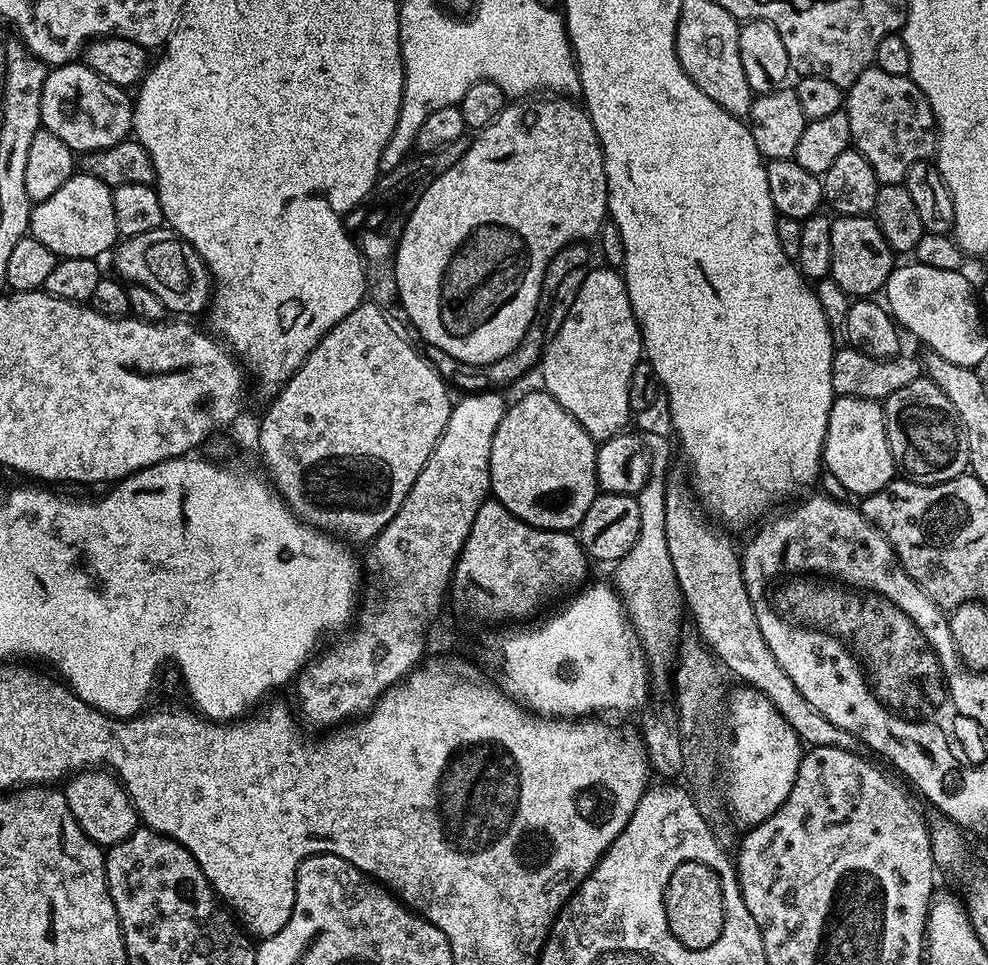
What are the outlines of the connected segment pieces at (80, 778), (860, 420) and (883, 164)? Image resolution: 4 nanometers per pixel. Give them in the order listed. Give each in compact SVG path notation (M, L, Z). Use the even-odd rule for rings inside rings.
M85 770L75 773L63 785L62 791L78 826L86 835L101 846L122 842L138 827L136 808L115 775L108 770ZM69 783L69 784L68 784ZM68 784L68 785L67 785Z
M836 396L833 399L822 464L826 472L846 491L853 492L856 498L874 494L894 479L898 469L892 458L881 401L853 396Z
M877 66L867 68L862 74L858 74L856 81L846 90L842 111L850 122L852 144L856 151L864 155L866 162L874 166L874 174L881 184L903 184L914 162L932 160L936 155L936 119L932 116L930 102L926 102L926 94L918 90L909 75L886 74L886 71Z

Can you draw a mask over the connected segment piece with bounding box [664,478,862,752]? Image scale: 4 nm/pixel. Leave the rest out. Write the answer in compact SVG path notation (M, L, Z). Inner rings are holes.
M669 479L664 490L664 501L666 502L666 547L670 550L670 562L674 566L676 585L680 587L680 595L686 605L686 610L688 604L688 610L696 622L697 630L700 631L701 637L699 636L699 639L704 646L727 671L729 668L740 679L740 682L766 694L770 698L770 702L774 702L774 706L782 714L782 718L786 718L786 722L790 722L790 726L796 731L798 738L808 748L834 746L842 750L860 752L862 745L859 738L850 734L850 730L842 730L838 726L834 726L834 722L822 718L822 714L818 714L818 710L814 710L814 706L810 706L810 702L806 702L806 698L802 698L798 686L794 686L794 682L790 682L790 674L786 674L786 670L782 670L782 666L778 666L778 658L774 658L774 654L770 654L770 646L766 646L766 638L762 638L762 630L758 630L758 618L754 618L754 606L750 602L750 594L746 594L744 572L740 569L741 553L738 548L732 545L731 538L724 533L727 531L704 511L700 501L696 499L689 481L687 479Z

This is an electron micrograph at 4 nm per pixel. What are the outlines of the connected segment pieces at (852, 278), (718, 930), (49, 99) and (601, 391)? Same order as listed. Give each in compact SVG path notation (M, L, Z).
M871 215L836 216L830 230L830 278L849 298L872 298L885 287L894 267L894 253Z
M684 862L676 868L675 878L668 883L669 893L676 892L674 904L674 923L672 933L678 942L687 949L706 949L714 946L718 935L723 934L728 920L728 899L726 890L730 879L723 874L710 870L709 865L700 862Z
M73 62L71 64L61 64L53 67L46 78L46 86L42 86L42 118L43 127L50 129L66 146L72 148L73 153L87 154L106 150L118 142L129 139L132 132L132 110L133 101L128 100L129 93L125 89L114 86L106 82L93 68L89 68L83 62Z
M599 267L581 282L560 329L553 336L551 333L550 339L545 343L538 373L544 379L543 391L552 395L580 423L582 430L590 434L592 440L603 442L623 433L629 427L628 419L633 413L628 401L628 387L634 366L642 360L642 341L640 323L636 321L636 315L630 306L623 275L615 268Z

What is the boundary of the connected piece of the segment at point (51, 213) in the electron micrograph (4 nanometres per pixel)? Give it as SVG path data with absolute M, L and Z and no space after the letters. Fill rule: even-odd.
M73 174L55 194L50 194L50 198L39 201L33 207L28 230L57 258L96 260L103 252L111 253L118 240L112 189L93 176Z

